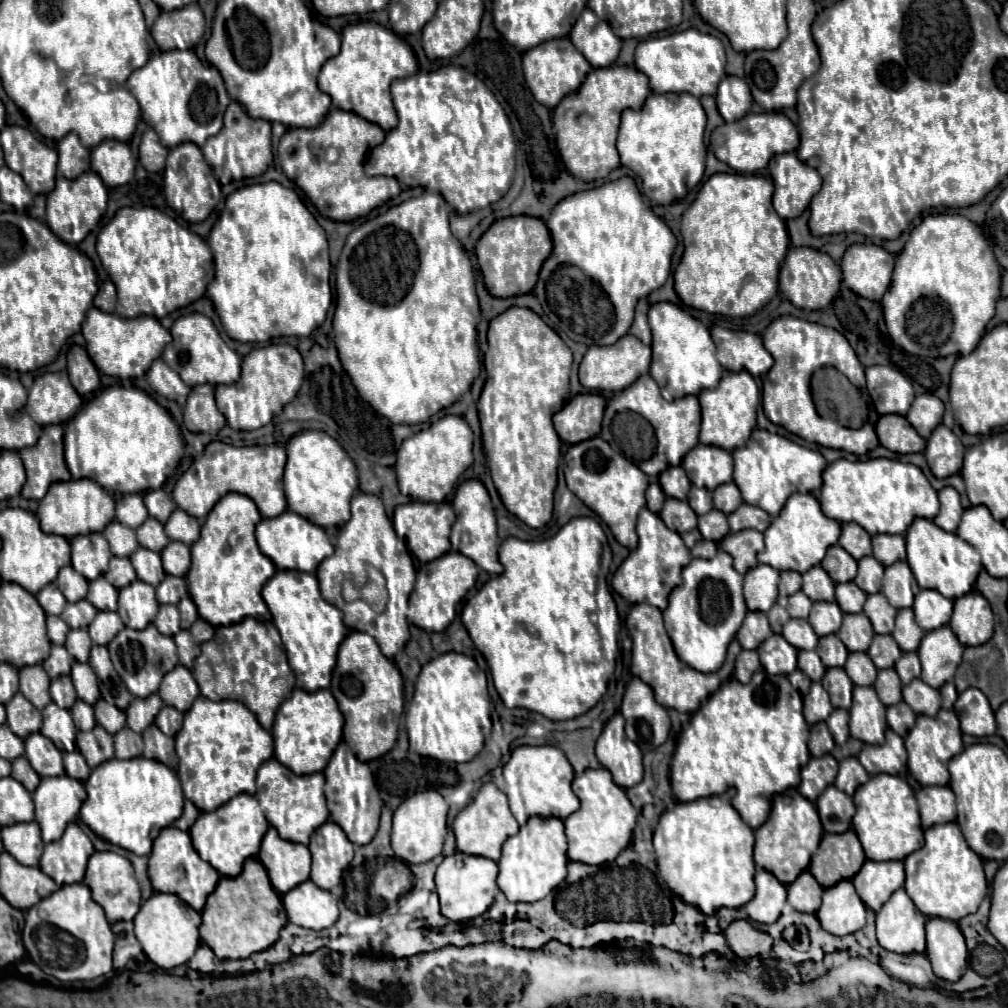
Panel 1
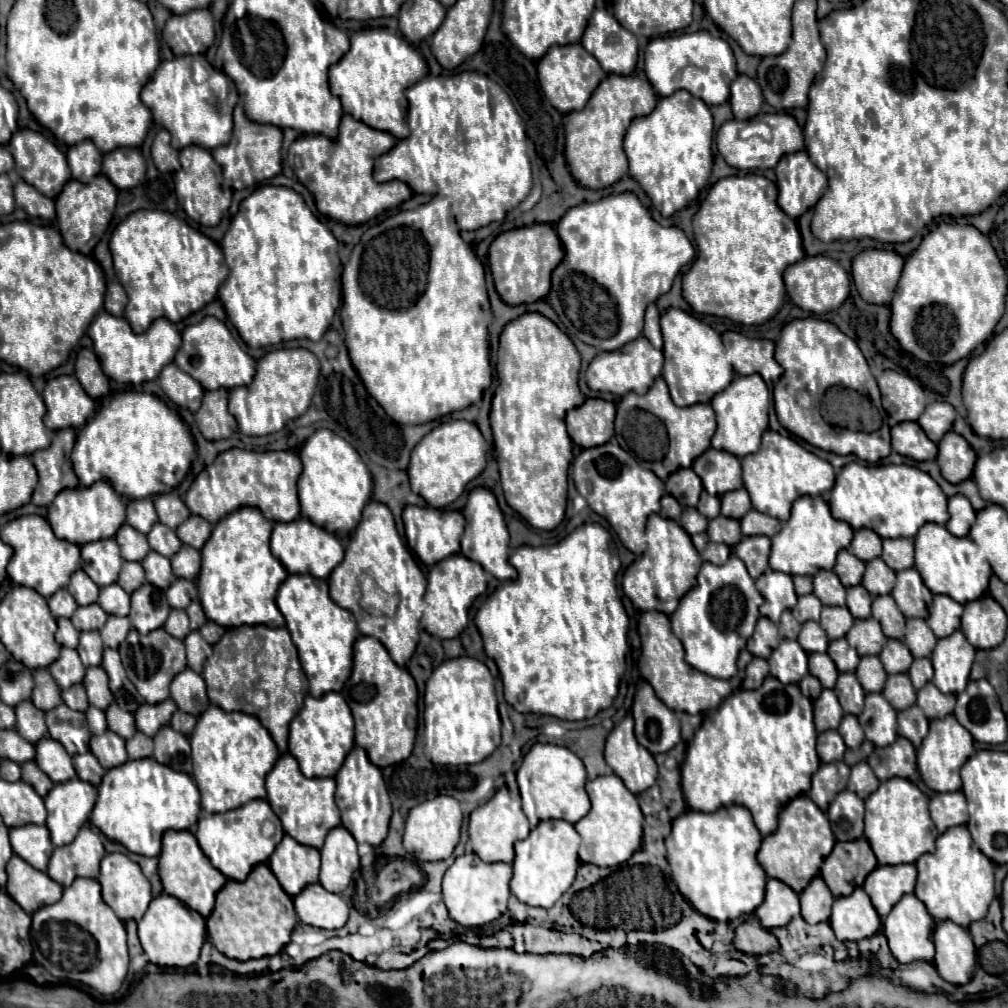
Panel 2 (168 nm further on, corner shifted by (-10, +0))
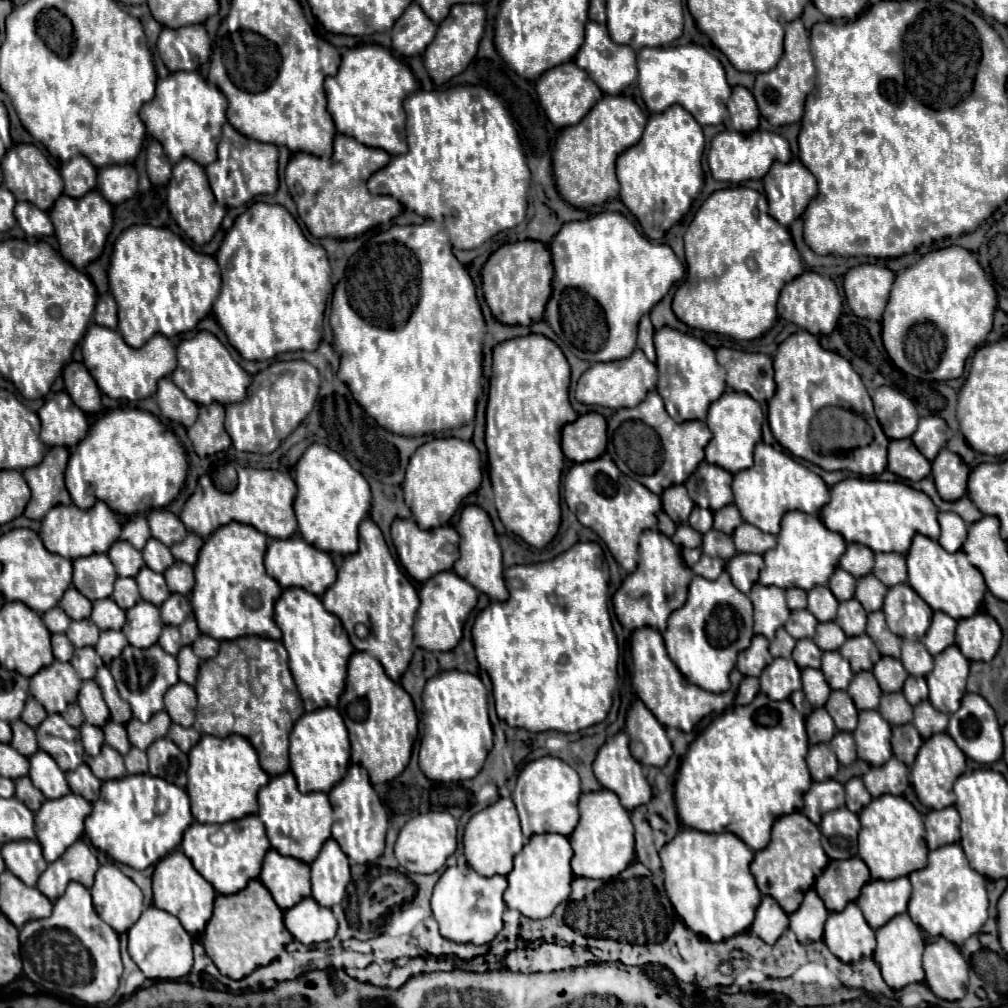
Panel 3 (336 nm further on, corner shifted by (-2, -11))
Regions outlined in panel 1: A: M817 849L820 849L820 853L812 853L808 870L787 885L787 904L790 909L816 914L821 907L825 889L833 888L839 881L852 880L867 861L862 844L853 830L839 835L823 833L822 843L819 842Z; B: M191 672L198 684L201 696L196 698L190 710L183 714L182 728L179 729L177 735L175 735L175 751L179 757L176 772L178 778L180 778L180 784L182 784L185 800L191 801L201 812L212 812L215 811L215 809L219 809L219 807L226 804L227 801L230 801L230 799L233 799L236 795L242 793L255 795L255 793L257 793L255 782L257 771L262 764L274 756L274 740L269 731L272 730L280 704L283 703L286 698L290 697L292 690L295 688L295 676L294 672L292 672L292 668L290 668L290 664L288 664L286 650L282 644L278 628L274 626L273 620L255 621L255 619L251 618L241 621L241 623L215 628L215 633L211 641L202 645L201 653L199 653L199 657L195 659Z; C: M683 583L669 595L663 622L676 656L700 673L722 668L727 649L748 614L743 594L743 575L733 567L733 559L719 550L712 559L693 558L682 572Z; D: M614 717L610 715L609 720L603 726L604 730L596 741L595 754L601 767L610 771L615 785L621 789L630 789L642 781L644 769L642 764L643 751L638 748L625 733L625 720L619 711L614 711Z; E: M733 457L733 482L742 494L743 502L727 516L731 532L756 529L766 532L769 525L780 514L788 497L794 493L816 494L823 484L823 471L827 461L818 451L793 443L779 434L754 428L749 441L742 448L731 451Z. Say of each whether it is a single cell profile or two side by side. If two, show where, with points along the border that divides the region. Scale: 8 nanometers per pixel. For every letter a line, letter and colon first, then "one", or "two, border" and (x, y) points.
A: two, border (807, 870), (816, 880), (825, 888)
B: two, border (201, 696), (212, 700), (238, 700), (268, 731)
C: one
D: one
E: two, border (743, 502), (758, 506), (765, 510), (772, 518)

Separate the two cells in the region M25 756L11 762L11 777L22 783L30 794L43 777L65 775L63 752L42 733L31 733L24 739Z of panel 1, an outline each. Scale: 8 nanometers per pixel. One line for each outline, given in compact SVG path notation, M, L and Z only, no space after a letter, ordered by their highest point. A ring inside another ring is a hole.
M36 732L26 737L24 743L25 757L41 778L65 775L63 752L54 746L51 739Z
M25 756L12 760L11 777L13 777L15 781L22 783L30 794L33 794L33 791L38 787L41 781L41 777L38 773L34 772L34 768L30 766Z

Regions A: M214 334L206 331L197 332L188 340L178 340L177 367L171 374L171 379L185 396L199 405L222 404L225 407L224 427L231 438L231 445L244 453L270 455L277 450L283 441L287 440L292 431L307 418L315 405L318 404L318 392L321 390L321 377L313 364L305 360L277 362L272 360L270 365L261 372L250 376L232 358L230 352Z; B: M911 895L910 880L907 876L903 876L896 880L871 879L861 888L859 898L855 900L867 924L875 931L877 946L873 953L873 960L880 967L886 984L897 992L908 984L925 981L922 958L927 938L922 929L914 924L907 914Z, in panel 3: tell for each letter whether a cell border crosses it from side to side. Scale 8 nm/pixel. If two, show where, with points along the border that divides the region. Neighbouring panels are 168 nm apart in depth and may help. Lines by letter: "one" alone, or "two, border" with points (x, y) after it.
A: two, border (253, 376), (248, 384), (244, 398), (237, 402), (227, 403), (224, 406)
B: two, border (906, 913), (894, 915), (874, 930)

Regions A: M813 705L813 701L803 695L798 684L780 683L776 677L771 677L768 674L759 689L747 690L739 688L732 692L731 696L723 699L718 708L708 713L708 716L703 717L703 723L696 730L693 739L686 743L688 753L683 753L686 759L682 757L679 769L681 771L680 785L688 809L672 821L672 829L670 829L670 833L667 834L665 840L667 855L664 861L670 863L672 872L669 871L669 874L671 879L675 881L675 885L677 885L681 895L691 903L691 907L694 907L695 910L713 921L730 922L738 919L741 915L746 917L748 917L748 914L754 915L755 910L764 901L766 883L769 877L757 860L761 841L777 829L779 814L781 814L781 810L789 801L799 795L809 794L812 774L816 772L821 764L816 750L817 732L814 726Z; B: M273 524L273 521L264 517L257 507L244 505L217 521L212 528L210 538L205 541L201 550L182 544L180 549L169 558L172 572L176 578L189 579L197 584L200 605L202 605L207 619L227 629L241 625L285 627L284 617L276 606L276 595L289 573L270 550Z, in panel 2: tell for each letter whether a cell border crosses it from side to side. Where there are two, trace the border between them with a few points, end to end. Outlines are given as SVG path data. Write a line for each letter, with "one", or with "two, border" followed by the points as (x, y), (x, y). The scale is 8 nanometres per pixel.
A: two, border (688, 809), (690, 807), (711, 812), (721, 805), (741, 804), (749, 812), (763, 837)
B: two, border (201, 550), (200, 567), (196, 580)

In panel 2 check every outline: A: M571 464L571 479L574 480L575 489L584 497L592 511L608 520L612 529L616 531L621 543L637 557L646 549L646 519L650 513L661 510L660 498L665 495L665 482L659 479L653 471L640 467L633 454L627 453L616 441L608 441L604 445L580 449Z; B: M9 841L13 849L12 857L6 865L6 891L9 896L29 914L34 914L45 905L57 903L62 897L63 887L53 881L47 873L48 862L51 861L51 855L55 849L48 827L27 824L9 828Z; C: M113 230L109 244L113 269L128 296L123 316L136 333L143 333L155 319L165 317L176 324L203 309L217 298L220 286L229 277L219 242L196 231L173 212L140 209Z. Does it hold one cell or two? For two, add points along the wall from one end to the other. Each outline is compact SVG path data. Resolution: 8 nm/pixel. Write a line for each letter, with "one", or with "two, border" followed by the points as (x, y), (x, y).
A: one
B: two, border (13, 854), (17, 854), (35, 868), (46, 872)
C: one

